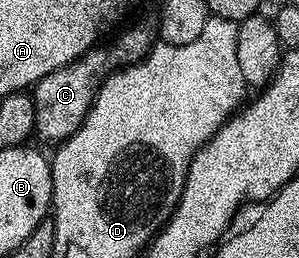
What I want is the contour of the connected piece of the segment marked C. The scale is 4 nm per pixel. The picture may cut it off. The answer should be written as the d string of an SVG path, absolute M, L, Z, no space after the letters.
M136 26L133 30L124 30L112 43L109 44L108 50L100 50L101 48L93 48L87 50L81 58L74 60L70 64L66 64L62 68L58 68L54 72L50 72L50 76L42 76L42 80L36 83L31 91L34 100L34 108L36 109L36 134L44 137L51 144L59 144L64 142L78 130L84 122L84 117L90 112L92 102L96 98L96 93L100 91L100 85L109 74L113 73L117 68L132 65L133 62L141 62L143 58L152 51L154 45L154 34L147 30L144 26Z

